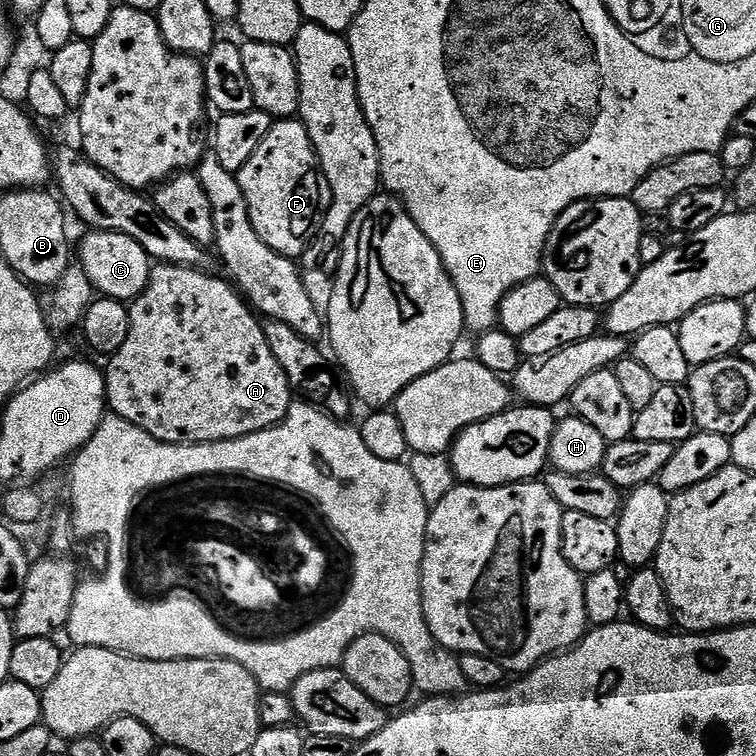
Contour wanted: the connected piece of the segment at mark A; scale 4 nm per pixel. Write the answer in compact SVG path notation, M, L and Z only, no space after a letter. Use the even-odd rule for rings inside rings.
M157 263L152 269L146 290L142 290L142 294L131 301L128 310L130 334L126 334L126 342L122 342L122 346L113 356L107 357L108 368L103 369L108 408L126 422L134 422L134 426L146 430L146 434L167 444L213 444L219 440L249 436L279 424L286 418L288 409L294 403L294 389L289 384L286 374L282 374L282 366L278 366L278 358L274 358L270 342L266 342L264 325L258 319L257 313L227 279L219 280L216 276L207 276L208 274L207 271L198 268L183 268L181 264Z

